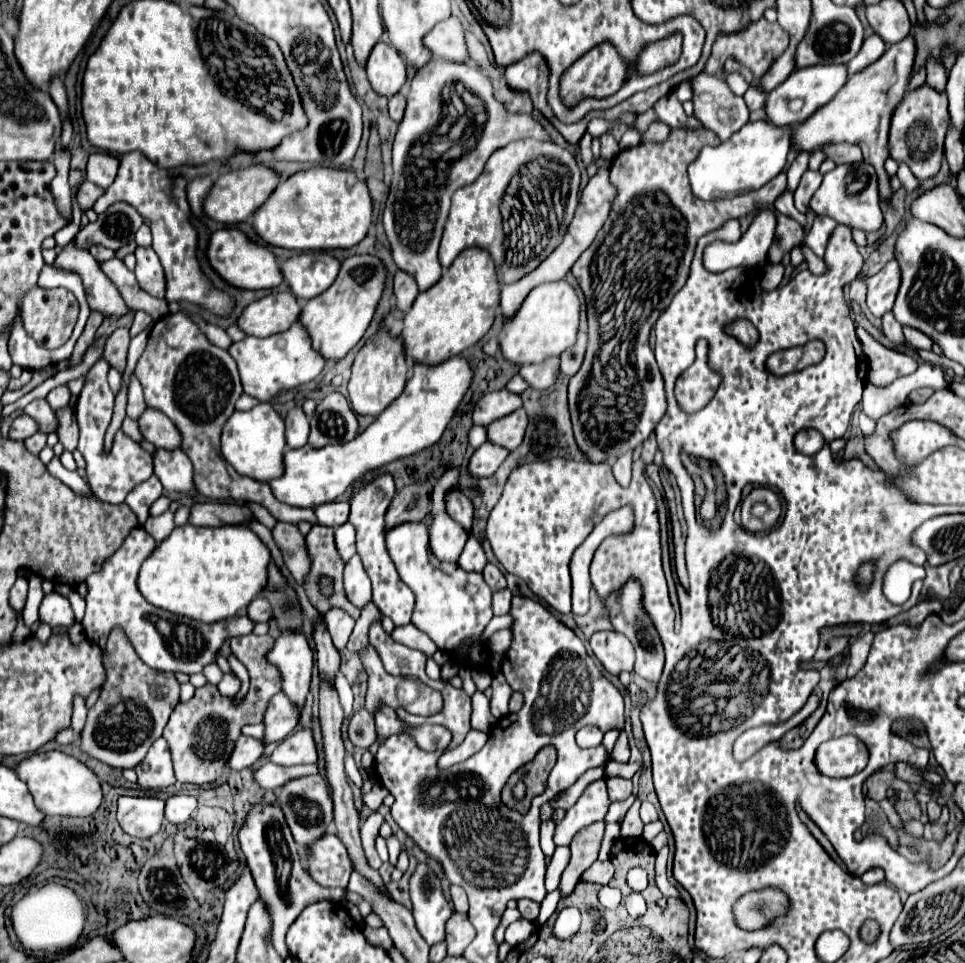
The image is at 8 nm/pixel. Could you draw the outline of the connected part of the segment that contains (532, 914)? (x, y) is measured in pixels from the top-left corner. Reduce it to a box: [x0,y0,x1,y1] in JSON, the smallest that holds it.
[519,898,539,922]

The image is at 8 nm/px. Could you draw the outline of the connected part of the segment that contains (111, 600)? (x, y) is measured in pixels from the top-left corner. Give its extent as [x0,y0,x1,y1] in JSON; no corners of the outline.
[83,526,207,674]

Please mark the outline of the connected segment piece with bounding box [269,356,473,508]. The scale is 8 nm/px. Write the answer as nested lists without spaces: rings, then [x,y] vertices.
[[[463,356],[445,360],[439,366],[415,364],[413,376],[407,380],[403,394],[393,404],[389,404],[389,408],[385,408],[375,418],[375,422],[367,430],[357,434],[351,442],[329,444],[323,448],[311,448],[307,444],[303,448],[285,452],[285,474],[269,482],[273,494],[279,502],[289,506],[317,508],[319,504],[337,500],[365,474],[433,446],[453,420],[471,382],[473,368]]]

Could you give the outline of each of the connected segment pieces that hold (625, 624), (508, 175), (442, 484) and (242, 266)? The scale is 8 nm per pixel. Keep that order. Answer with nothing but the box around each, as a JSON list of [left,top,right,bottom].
[[605,578,665,684],[439,140,579,284],[429,466,469,564],[207,228,283,290]]

